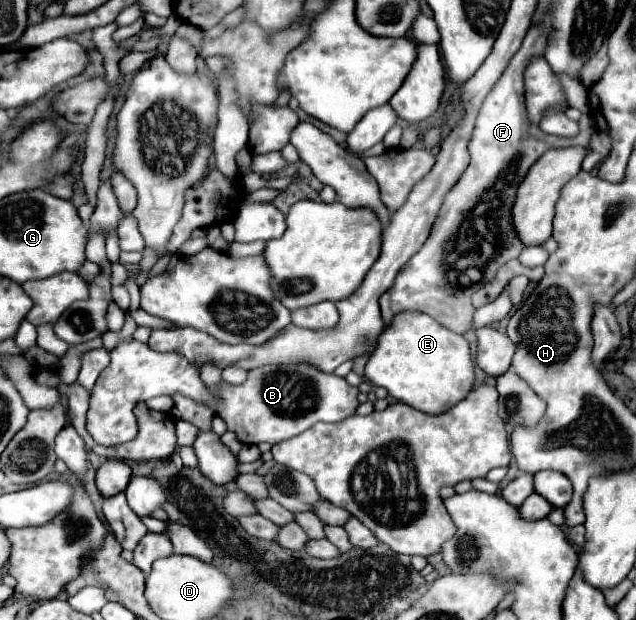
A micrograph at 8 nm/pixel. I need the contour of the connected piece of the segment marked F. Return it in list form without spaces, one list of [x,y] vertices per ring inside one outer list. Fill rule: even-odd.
[[[548,24],[528,30],[520,50],[514,54],[508,68],[482,102],[472,138],[468,142],[470,164],[466,172],[460,176],[460,180],[452,186],[452,190],[444,196],[444,202],[424,246],[408,260],[408,264],[404,264],[394,284],[380,296],[384,322],[390,322],[392,316],[396,316],[402,310],[426,312],[428,298],[442,298],[436,302],[436,306],[434,302],[430,302],[432,318],[440,326],[456,334],[466,334],[468,330],[472,330],[472,294],[484,284],[486,278],[492,278],[504,262],[508,262],[510,258],[518,258],[520,250],[524,248],[524,244],[518,240],[512,228],[510,218],[510,208],[518,184],[526,176],[528,168],[536,162],[536,158],[540,158],[546,150],[588,144],[594,132],[594,120],[588,114],[580,118],[580,136],[572,140],[548,136],[538,126],[528,122],[524,106],[522,72],[532,56],[544,54],[546,34]],[[530,132],[534,132],[534,136],[530,136]],[[468,220],[472,220],[472,232],[458,232],[462,222]],[[468,268],[472,268],[472,280],[466,274]]]

